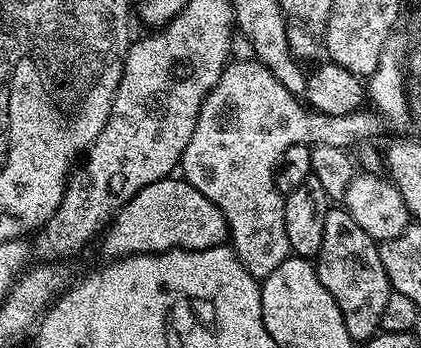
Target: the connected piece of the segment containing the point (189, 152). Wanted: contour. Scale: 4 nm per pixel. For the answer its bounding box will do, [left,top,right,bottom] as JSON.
[180,59,374,279]

